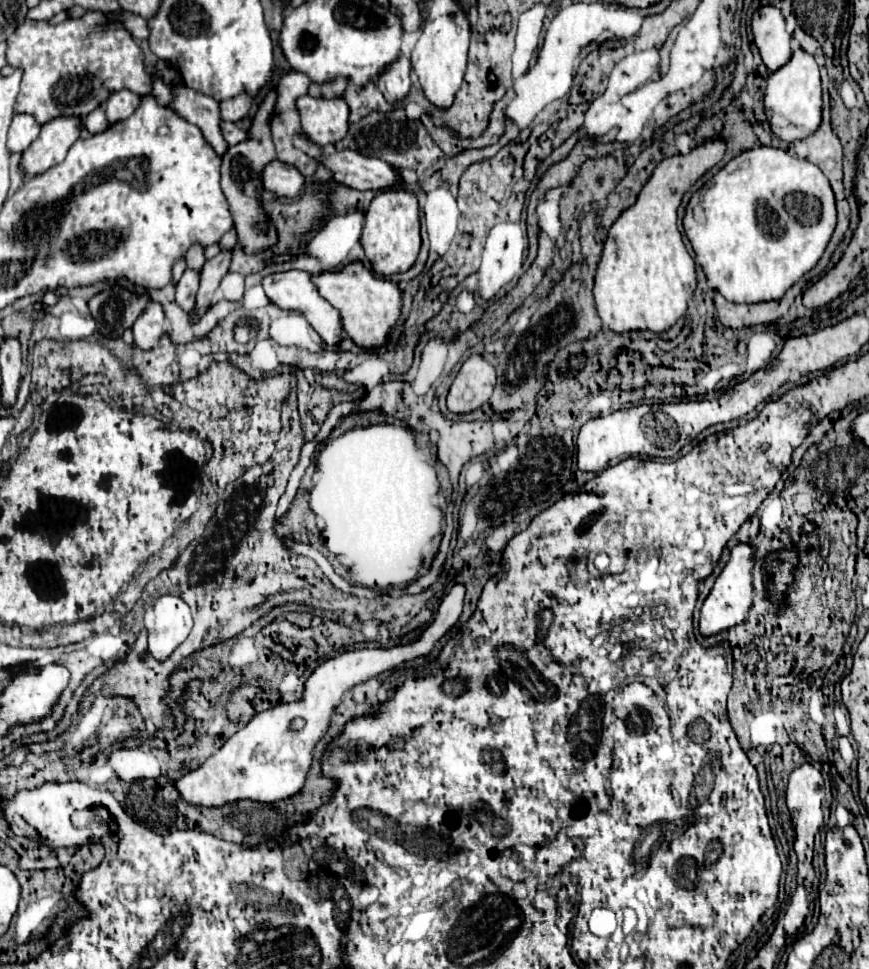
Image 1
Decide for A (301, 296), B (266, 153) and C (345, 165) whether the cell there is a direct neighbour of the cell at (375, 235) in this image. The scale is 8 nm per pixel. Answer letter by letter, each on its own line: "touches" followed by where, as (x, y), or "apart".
A: apart
B: apart
C: touches (384, 188)

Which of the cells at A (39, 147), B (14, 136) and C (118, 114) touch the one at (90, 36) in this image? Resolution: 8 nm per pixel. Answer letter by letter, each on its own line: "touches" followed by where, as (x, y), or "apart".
A: touches (62, 115)
B: touches (30, 115)
C: touches (121, 89)

